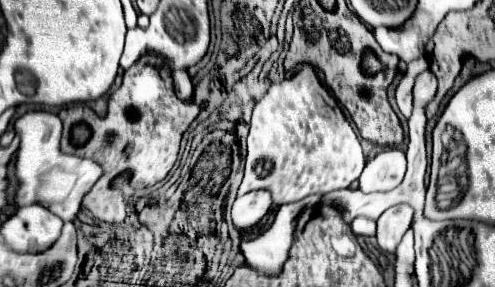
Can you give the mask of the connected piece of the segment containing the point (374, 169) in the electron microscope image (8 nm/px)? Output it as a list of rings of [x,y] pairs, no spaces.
[[[387,148],[369,160],[359,177],[362,191],[389,192],[401,184],[405,176],[405,152]]]

